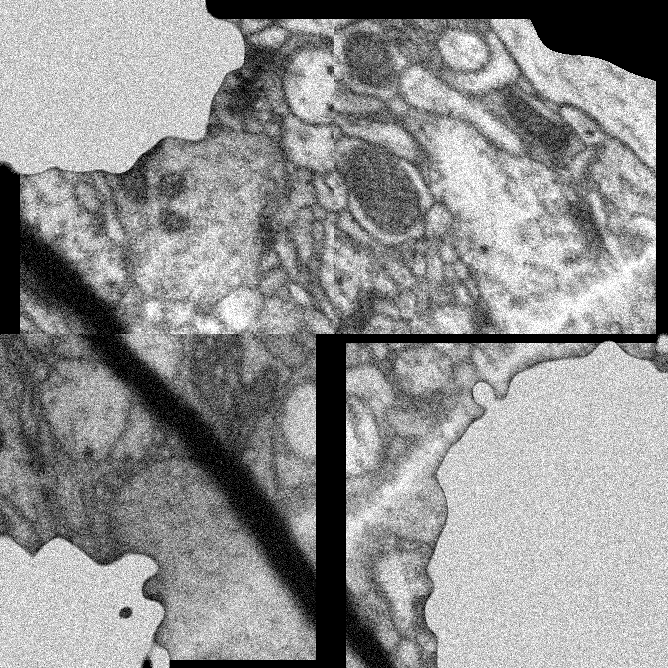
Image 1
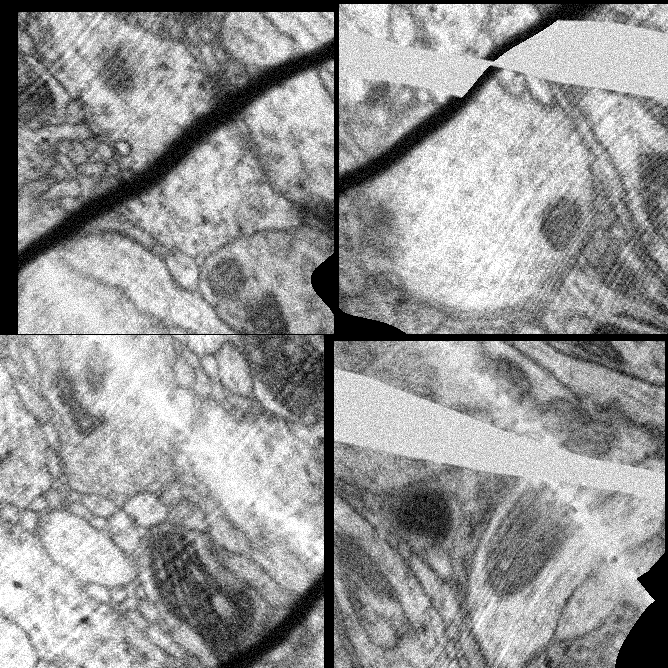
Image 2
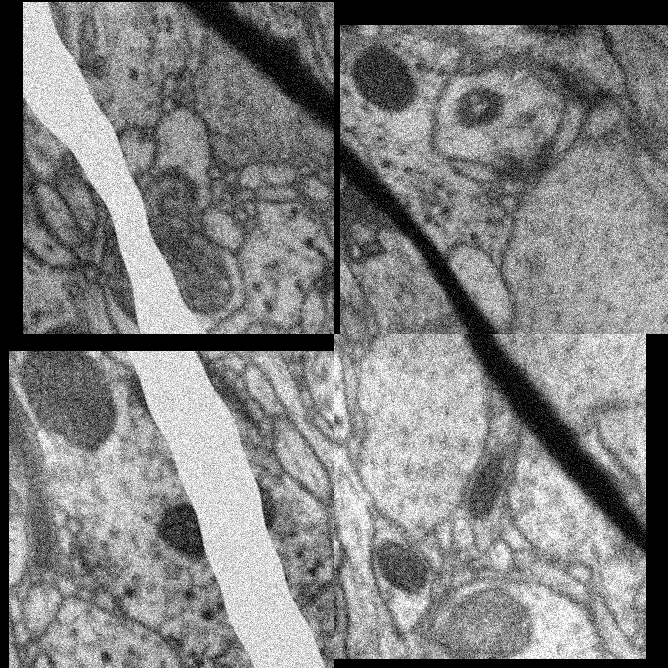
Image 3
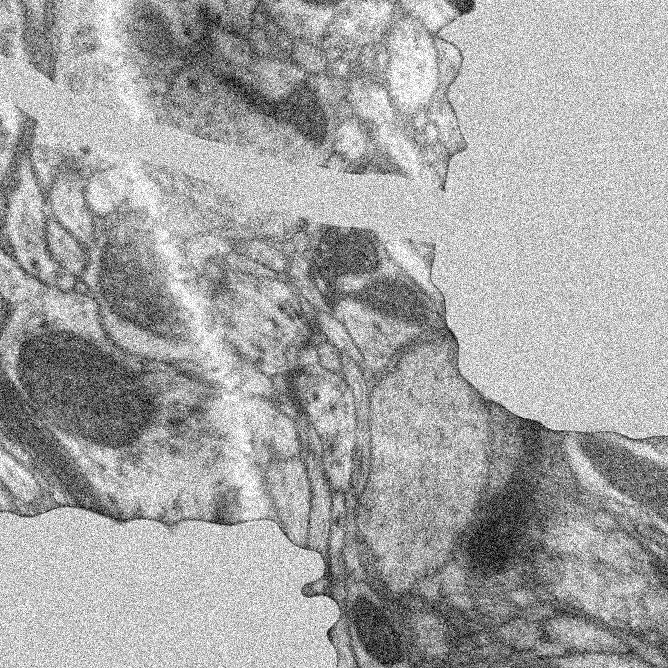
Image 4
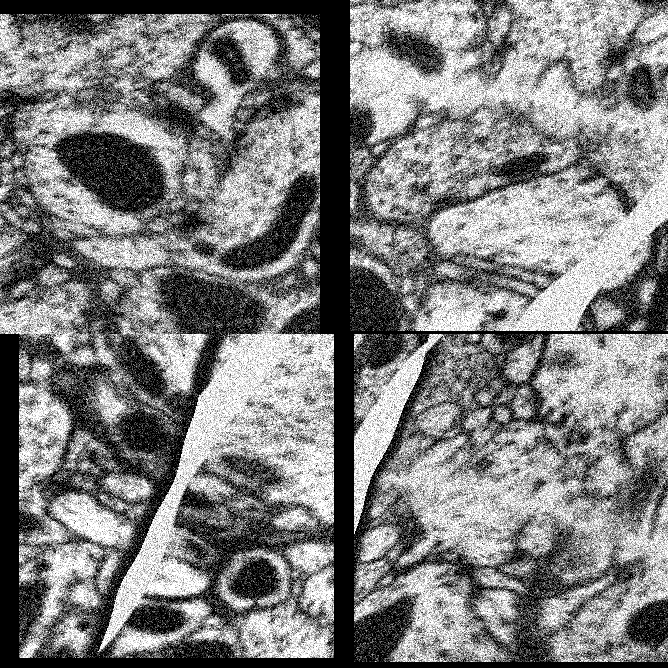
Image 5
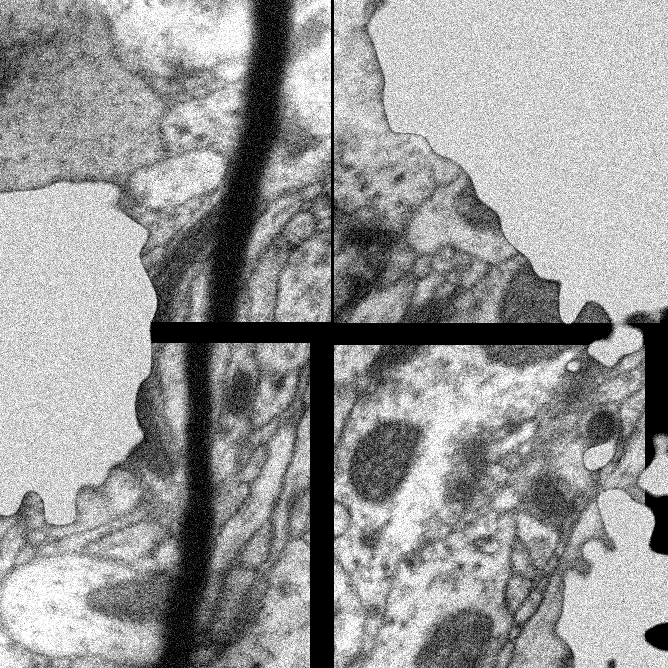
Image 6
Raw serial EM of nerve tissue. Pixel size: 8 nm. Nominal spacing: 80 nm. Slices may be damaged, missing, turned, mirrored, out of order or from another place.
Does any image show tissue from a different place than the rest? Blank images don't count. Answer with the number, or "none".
5

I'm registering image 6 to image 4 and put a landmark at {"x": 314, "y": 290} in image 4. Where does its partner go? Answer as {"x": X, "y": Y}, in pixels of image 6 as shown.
{"x": 310, "y": 154}

